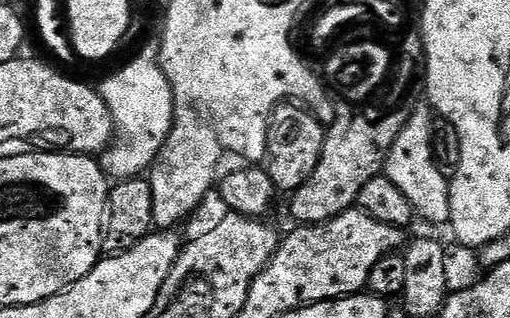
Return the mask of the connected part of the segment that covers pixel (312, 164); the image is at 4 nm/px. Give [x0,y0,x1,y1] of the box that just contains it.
[266,102,325,194]

